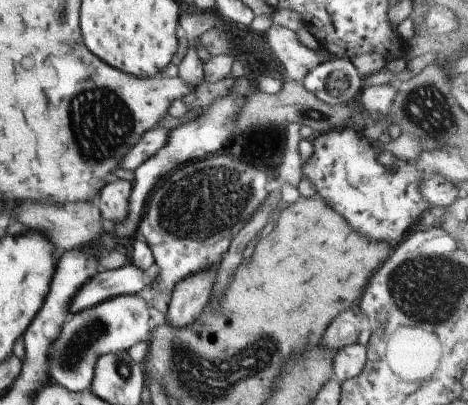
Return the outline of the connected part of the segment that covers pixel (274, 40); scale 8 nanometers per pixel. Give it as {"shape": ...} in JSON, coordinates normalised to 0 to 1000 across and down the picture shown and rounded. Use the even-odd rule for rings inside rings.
{"shape":[[[581,59],[575,67],[566,101],[588,146],[605,163],[609,198],[643,202],[669,165],[707,146],[699,136],[682,138],[679,126],[652,119],[635,101],[626,77],[596,62]]]}

